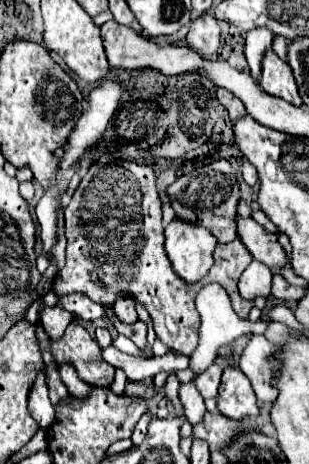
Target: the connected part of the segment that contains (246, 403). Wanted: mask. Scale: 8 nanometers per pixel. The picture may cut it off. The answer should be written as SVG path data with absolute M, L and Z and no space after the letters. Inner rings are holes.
M227 366L223 370L223 380L219 386L217 408L223 416L241 420L243 416L257 416L257 396L251 388L249 378L241 372L239 366Z

